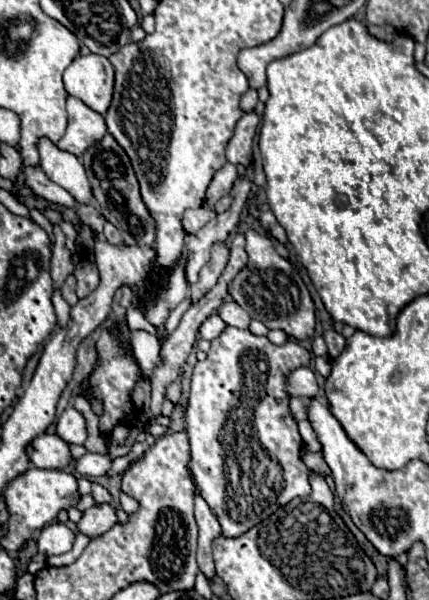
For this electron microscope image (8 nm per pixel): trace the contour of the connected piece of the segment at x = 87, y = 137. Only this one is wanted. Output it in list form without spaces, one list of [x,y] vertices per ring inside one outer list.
[[[67,97],[67,113],[69,125],[57,147],[75,157],[83,157],[83,153],[91,149],[91,145],[95,145],[103,133],[107,133],[105,119],[75,97]]]

